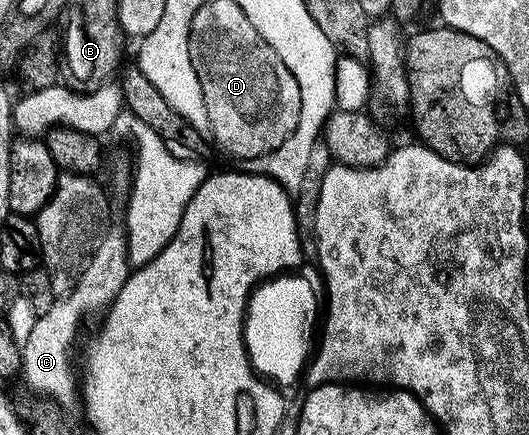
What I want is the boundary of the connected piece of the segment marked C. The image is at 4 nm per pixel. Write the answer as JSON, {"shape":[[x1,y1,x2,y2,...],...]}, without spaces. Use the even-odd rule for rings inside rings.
{"shape":[[121,227,113,228,103,235,90,253,86,269,73,290,57,297,48,314,37,317,28,342,22,345,21,379,26,379,27,386,34,391,31,393,57,404,62,410,68,410,80,400,80,376,74,373,73,348,82,328,82,319,93,312,105,313,132,271,125,231]]}

